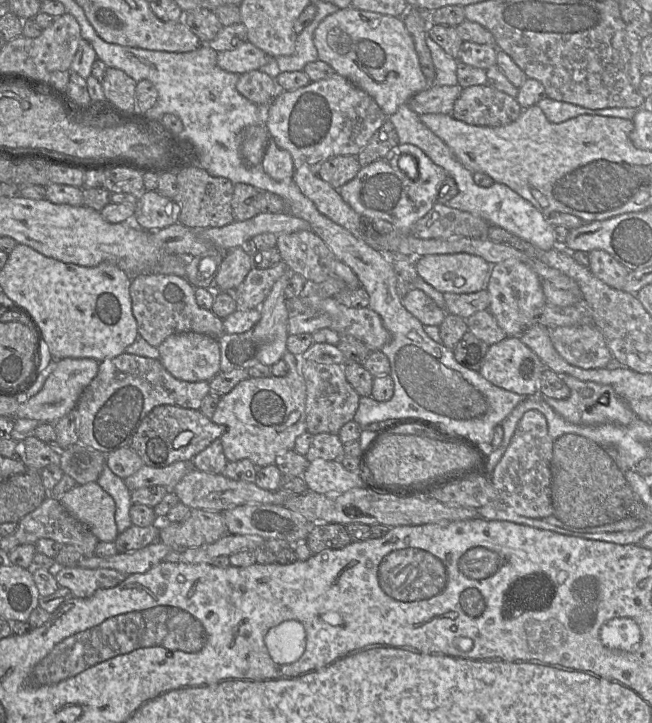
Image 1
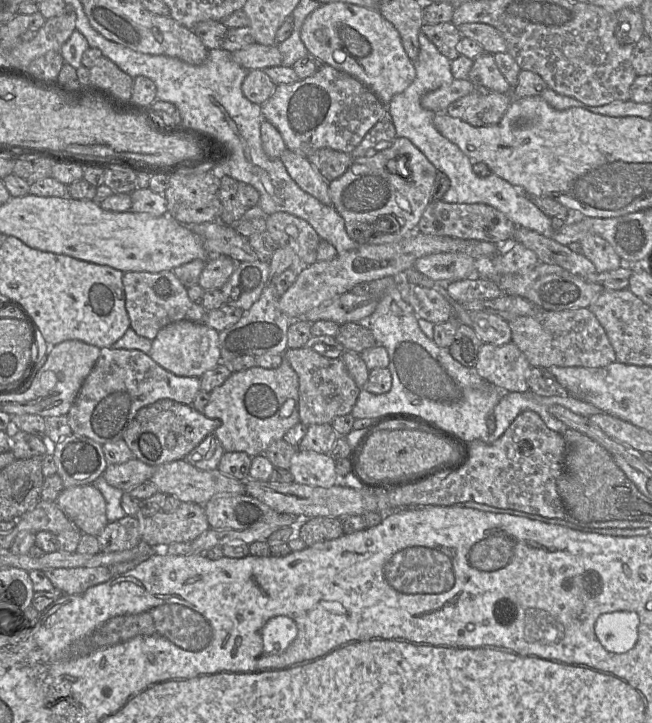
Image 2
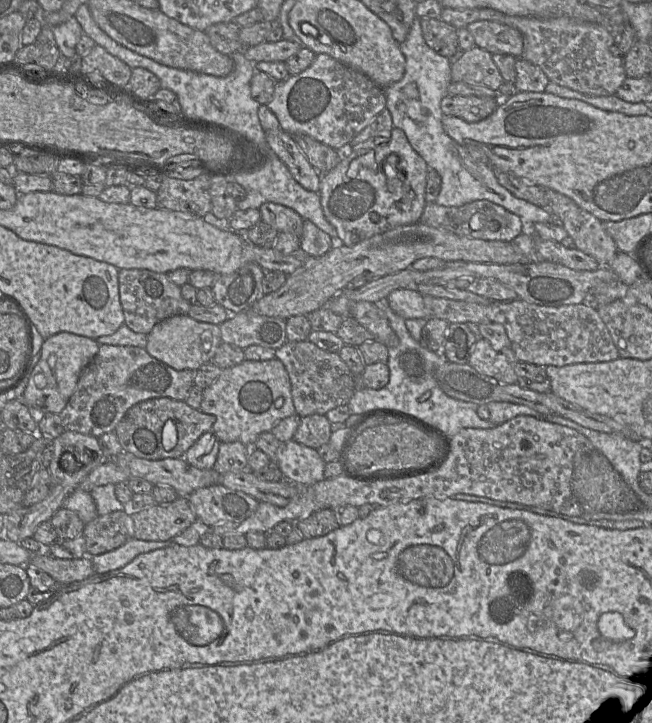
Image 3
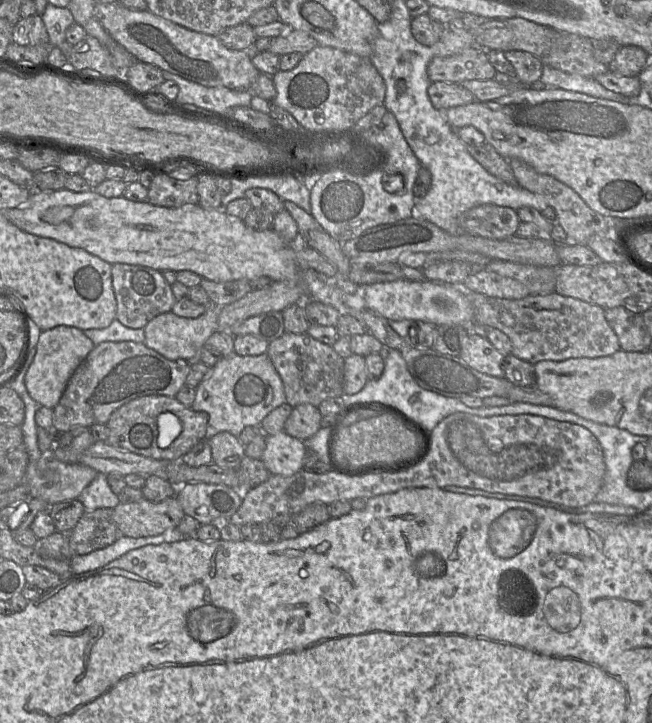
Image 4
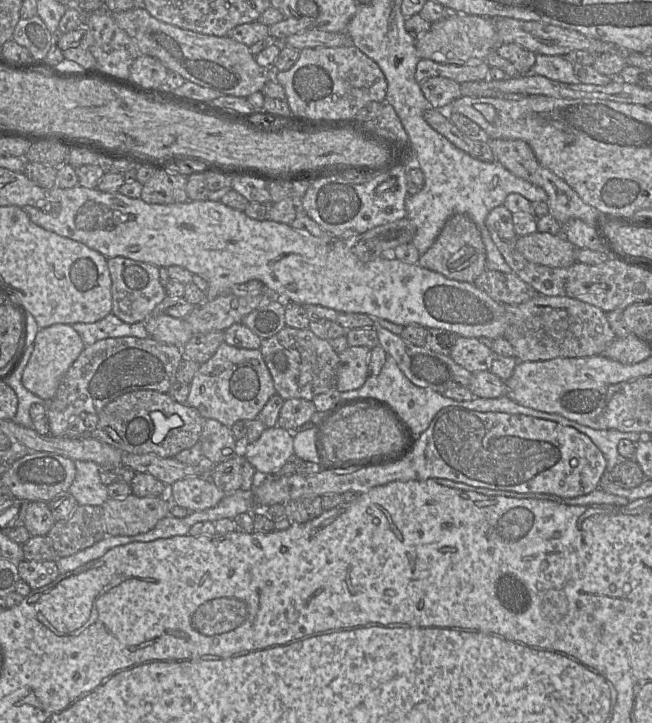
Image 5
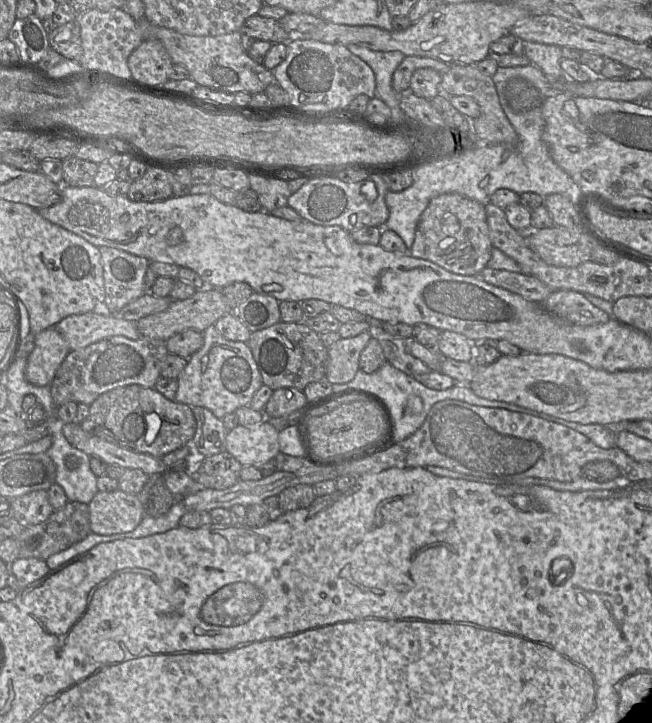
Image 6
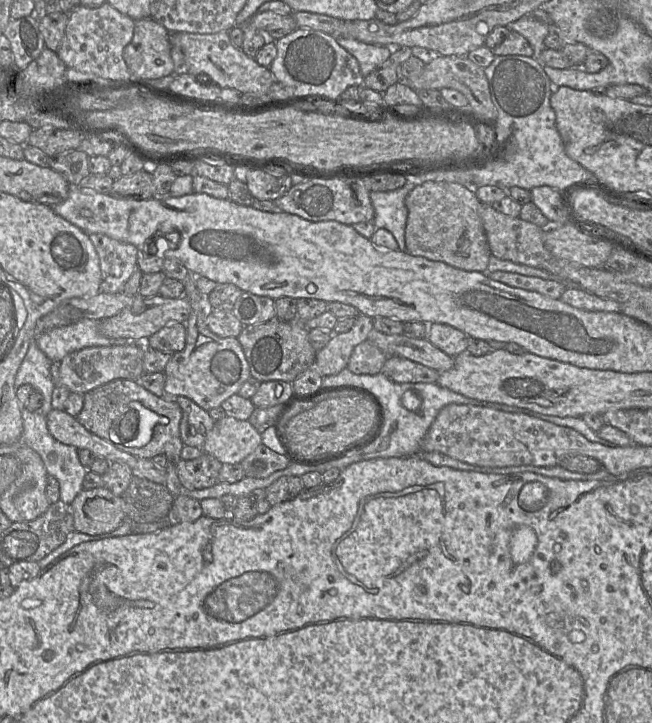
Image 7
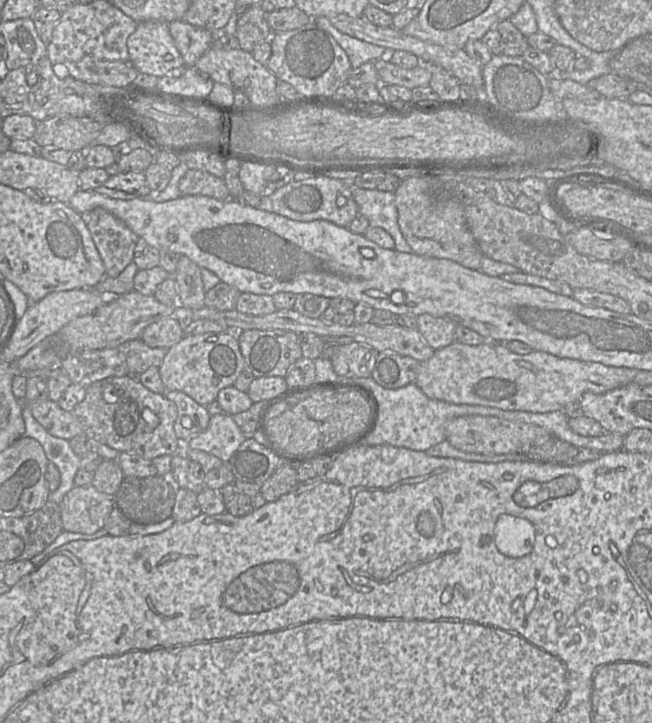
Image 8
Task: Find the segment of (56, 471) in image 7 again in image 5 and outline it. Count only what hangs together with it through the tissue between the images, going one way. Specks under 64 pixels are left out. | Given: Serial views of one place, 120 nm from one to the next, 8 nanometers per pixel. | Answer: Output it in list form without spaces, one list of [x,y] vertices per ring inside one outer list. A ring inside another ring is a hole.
[[[74,461],[76,475],[68,491],[78,505],[102,506],[109,499],[107,486],[100,479],[99,465],[92,461]]]

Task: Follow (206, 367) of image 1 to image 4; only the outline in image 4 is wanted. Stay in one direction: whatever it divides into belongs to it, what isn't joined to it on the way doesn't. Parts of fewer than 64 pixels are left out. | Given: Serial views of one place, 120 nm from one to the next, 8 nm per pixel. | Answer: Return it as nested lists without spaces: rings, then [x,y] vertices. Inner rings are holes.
[[[210,301],[205,312],[197,318],[185,318],[172,312],[162,313],[150,320],[144,327],[144,344],[169,360],[195,361],[206,340],[219,330],[217,321],[219,310],[220,307]]]

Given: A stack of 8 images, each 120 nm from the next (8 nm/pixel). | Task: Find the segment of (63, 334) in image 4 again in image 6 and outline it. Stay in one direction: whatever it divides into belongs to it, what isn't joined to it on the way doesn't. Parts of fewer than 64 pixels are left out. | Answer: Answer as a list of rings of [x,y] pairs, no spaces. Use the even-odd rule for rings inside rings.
[[[55,328],[41,331],[34,338],[34,348],[25,368],[25,379],[34,386],[50,386],[69,352],[67,342]]]

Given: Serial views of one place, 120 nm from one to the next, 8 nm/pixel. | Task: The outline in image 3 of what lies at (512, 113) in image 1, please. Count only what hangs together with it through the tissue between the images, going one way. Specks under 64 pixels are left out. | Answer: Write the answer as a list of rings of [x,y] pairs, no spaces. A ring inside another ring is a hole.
[[[446,95],[440,106],[445,116],[455,116],[468,123],[475,123],[490,116],[500,102],[500,95],[498,98]]]

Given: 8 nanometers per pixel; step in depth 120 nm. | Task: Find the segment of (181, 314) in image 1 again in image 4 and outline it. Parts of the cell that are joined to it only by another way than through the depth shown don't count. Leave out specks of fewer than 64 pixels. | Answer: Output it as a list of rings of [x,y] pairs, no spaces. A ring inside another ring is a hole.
[[[117,263],[112,267],[112,286],[117,302],[116,318],[123,325],[141,329],[154,317],[171,312],[177,302],[171,285],[165,280],[162,272],[141,265]]]

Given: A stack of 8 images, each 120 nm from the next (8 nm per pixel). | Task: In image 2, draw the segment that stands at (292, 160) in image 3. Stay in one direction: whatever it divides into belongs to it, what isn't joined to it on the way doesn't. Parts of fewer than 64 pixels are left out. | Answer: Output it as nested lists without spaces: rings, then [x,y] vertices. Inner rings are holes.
[[[287,148],[280,156],[280,160],[286,167],[290,177],[303,191],[325,205],[332,205],[329,195],[329,182],[322,178],[306,156],[302,156]]]

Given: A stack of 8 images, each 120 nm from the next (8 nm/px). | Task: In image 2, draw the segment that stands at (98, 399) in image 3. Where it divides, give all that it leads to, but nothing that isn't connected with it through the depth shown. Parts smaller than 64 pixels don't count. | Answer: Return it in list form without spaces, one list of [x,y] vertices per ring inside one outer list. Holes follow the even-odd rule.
[[[102,348],[66,416],[73,434],[104,445],[122,439],[142,407],[161,399],[192,405],[199,391],[199,378],[176,376],[140,350]]]

